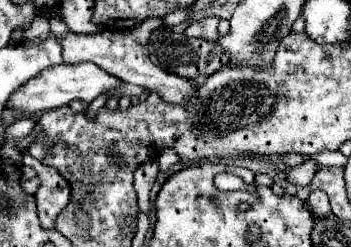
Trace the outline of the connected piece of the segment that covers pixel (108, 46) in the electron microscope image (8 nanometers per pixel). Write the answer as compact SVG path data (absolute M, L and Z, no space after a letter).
M145 20L145 24L137 24L135 28L105 30L101 34L93 34L93 36L77 36L77 34L69 32L67 38L59 38L59 42L63 46L63 62L65 64L93 62L123 82L131 82L131 84L143 86L149 92L157 92L159 96L163 96L163 100L167 100L171 104L183 104L185 98L189 98L195 92L197 84L193 84L191 80L181 80L179 76L173 76L173 74L157 68L149 60L149 54L147 54L149 34L155 28L159 28L159 24L161 24L161 20Z

